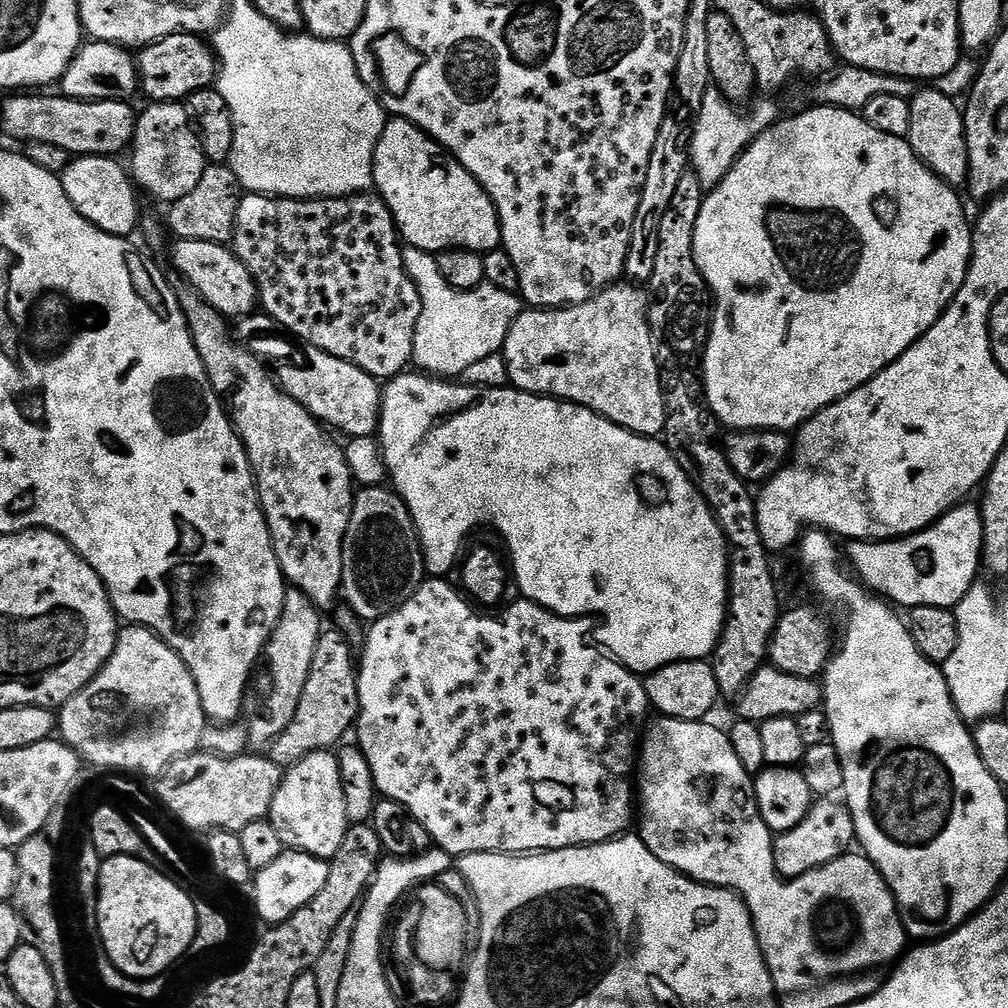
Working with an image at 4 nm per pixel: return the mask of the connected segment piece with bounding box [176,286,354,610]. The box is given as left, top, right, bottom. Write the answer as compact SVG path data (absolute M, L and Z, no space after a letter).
M187 286L177 287L176 297L188 323L188 332L202 358L202 366L206 366L212 388L224 401L234 430L244 443L252 473L256 475L260 509L264 511L284 579L293 589L306 594L315 608L331 609L337 603L336 596L338 600L342 592L342 546L346 538L346 526L350 526L354 499L354 481L344 457L344 449L327 436L329 433L325 425L309 414L289 392L284 391L274 376L264 369L263 362L254 353L247 352L244 349L247 347L233 333L233 337L228 333L229 321L220 316L218 310L211 308L194 289Z

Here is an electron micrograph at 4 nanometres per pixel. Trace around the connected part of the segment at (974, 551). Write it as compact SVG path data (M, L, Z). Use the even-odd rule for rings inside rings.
M965 502L951 508L941 520L936 520L928 528L922 529L921 532L915 532L912 536L898 540L874 540L871 542L854 540L847 547L847 563L860 583L893 605L905 604L905 609L908 610L918 606L942 606L955 609L956 603L972 589L973 584L977 583L976 571L979 573L982 568L980 563L982 514L975 503Z

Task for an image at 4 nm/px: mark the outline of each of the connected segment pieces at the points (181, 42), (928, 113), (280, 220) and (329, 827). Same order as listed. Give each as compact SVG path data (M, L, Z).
M179 32L141 47L136 60L139 91L145 92L149 101L170 104L187 101L200 88L213 87L218 76L218 61L209 41L207 44L204 40L207 39L191 32Z
M924 86L910 100L910 130L907 142L920 161L945 184L964 186L968 182L968 147L961 105L936 86Z
M244 194L240 197L236 233L233 234L230 244L236 257L243 262L246 270L250 270L254 278L259 307L267 316L278 321L285 333L288 331L290 335L297 336L297 341L314 346L334 358L342 358L358 366L366 374L375 376L380 382L387 382L393 376L401 375L407 369L404 367L413 363L412 351L418 318L422 314L422 302L416 284L404 271L404 248L396 230L396 220L379 195L357 194L342 196L339 200L289 200L263 194Z
M312 752L287 769L280 777L280 788L274 794L267 819L271 820L274 830L278 830L278 838L282 838L285 849L332 861L350 827L336 752Z

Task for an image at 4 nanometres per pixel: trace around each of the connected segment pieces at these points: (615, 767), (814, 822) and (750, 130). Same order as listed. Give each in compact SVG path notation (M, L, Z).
M444 578L425 579L424 583L420 585L419 590L405 604L398 606L398 610L394 610L388 616L383 616L380 620L371 621L370 627L367 629L366 635L362 640L362 645L364 644L364 656L362 652L358 660L360 714L354 725L354 736L356 732L357 738L360 739L357 740L358 746L366 754L366 762L370 762L370 770L374 774L377 793L385 800L393 800L402 806L406 806L406 810L410 810L410 814L414 814L414 818L418 818L418 822L422 822L422 826L426 826L426 830L430 830L432 843L439 851L446 852L453 858L469 856L475 852L506 852L509 854L556 852L560 848L581 848L584 844L601 844L607 840L614 840L625 835L631 829L628 828L631 824L633 827L634 773L638 768L638 749L642 743L642 729L649 719L648 712L650 713L650 705L648 703L648 695L644 689L644 680L637 673L628 671L619 660L609 655L603 647L597 646L594 640L594 645L592 645L592 640L588 637L592 632L592 624L593 621L588 618L558 616L554 612L548 612L542 605L535 604L533 600L523 598L513 600L499 614L485 614L483 611L473 607L469 601L463 600L457 594L456 589Z
M836 798L817 799L806 814L806 818L798 822L798 826L779 833L772 840L776 873L786 880L793 880L802 874L810 874L810 870L826 866L840 856L849 855L851 848L848 847L856 843L854 818L850 814L847 803Z
M709 87L708 92L702 98L702 114L698 114L690 157L691 171L693 173L696 171L697 181L695 180L695 183L701 189L717 188L722 182L722 178L726 178L726 174L730 174L734 162L738 162L738 158L743 154L745 148L757 136L762 135L766 129L781 119L782 112L780 112L779 106L772 101L775 99L764 99L768 100L758 101L759 99L757 99L747 110L741 110L737 105L731 104L717 88Z

